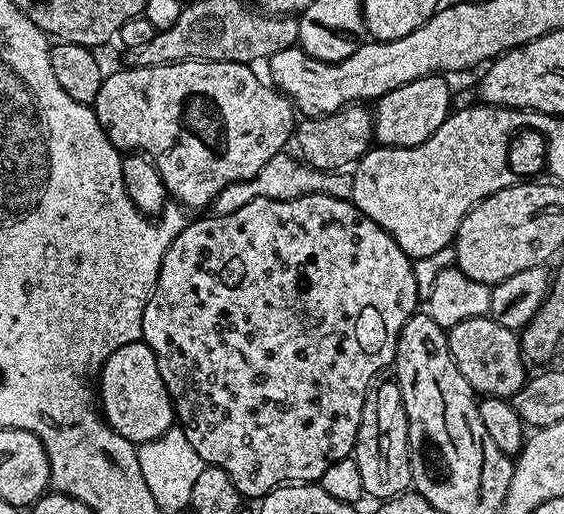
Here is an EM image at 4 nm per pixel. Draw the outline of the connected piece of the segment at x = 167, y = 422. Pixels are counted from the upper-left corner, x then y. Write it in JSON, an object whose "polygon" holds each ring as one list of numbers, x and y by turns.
{"polygon":[[140,342,121,346,105,361,98,376,97,404,101,415,113,431,132,444,138,446,149,442,174,425,171,395,157,368,156,356,147,344]]}

